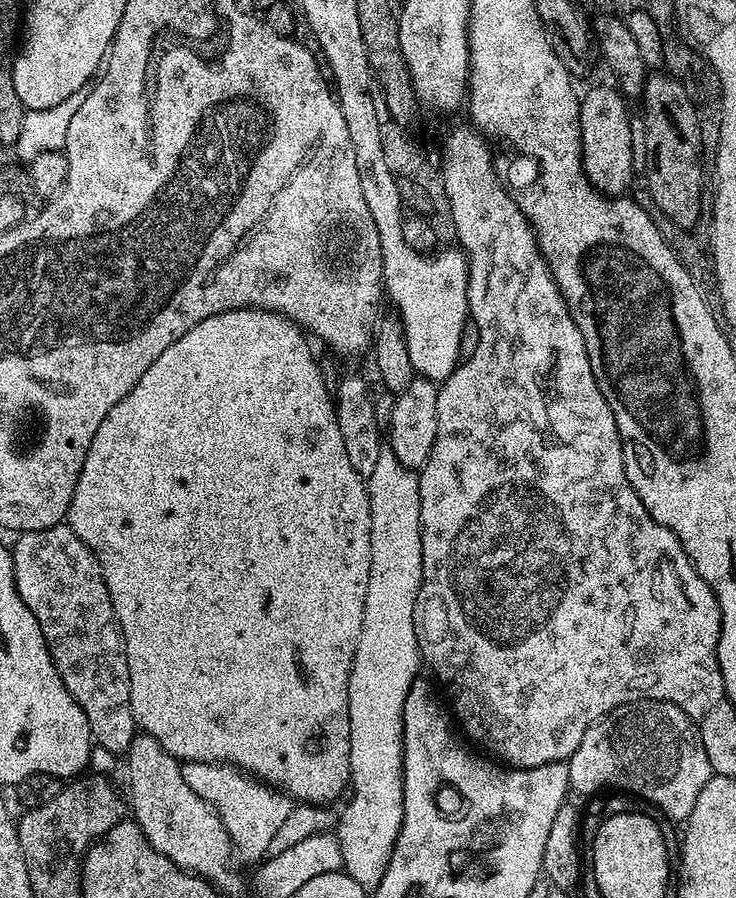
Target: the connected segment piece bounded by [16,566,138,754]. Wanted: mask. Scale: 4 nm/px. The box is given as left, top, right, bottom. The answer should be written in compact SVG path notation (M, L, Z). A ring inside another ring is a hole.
M52 566L52 568L34 568L36 576L44 574L44 580L19 580L16 584L22 602L34 614L38 626L48 643L54 666L74 702L82 706L88 724L92 728L92 738L97 745L117 754L127 753L132 739L138 735L138 725L132 713L130 702L130 670L126 658L126 646L120 624L116 621L114 606L106 590L106 582L100 566Z

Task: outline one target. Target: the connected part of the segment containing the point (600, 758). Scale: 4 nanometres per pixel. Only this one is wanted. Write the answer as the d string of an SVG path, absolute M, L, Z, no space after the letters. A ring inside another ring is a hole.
M635 700L618 706L610 714L602 717L597 724L590 726L586 734L582 734L582 742L578 742L578 750L574 750L574 754L566 763L568 765L568 783L573 793L581 792L584 796L592 796L595 792L602 791L603 788L617 788L620 791L617 793L631 794L646 804L653 804L659 812L663 812L673 822L687 821L688 815L694 810L694 802L698 802L698 794L702 794L702 786L706 786L706 782L714 774L710 766L710 758L706 758L706 746L702 746L702 734L698 726L682 709L665 700Z

